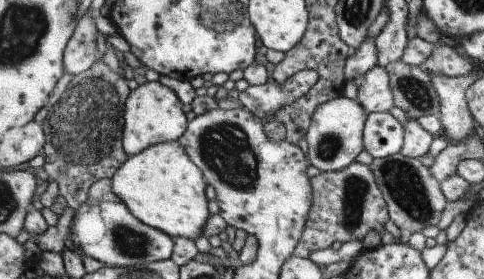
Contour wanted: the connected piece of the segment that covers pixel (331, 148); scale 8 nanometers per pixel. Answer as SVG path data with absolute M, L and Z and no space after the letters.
M344 95L320 104L313 113L307 139L309 162L321 172L335 172L348 167L364 149L363 131L368 117L362 104Z

